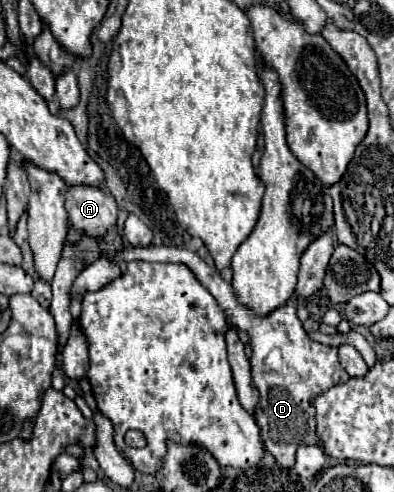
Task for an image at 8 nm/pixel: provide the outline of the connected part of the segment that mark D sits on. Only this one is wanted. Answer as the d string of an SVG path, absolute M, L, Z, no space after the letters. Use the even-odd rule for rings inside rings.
M149 246L149 248L125 248L119 256L119 260L149 260L149 262L181 262L191 268L191 272L197 276L197 280L213 294L213 298L219 302L231 324L235 324L239 330L245 330L249 334L249 342L253 348L251 354L251 374L253 382L259 388L261 400L259 408L255 410L255 420L261 426L261 436L265 442L265 448L275 456L275 460L289 468L295 464L295 450L303 444L317 444L315 436L315 410L311 406L311 398L319 392L329 390L335 384L343 384L349 380L349 374L341 368L336 347L323 346L319 342L313 342L307 338L307 332L301 326L301 320L295 314L295 306L285 304L275 308L271 314L259 316L249 306L243 306L233 286L221 278L217 268L207 266L207 262L187 250L187 248L165 248L165 246Z

